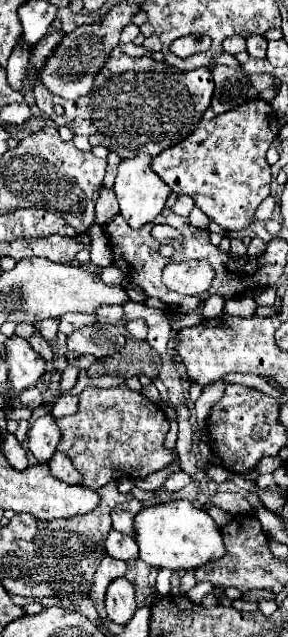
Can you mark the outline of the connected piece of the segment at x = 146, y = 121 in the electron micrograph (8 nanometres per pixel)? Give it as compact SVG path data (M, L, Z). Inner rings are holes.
M120 46L112 50L106 66L96 76L90 94L74 102L52 94L42 82L36 82L34 86L38 108L58 126L68 126L74 134L86 136L92 146L104 146L120 158L132 158L140 152L158 156L166 148L182 142L202 120L202 112L210 106L212 92L214 82L208 68L170 72L152 58L130 58ZM54 104L62 104L66 114L56 116Z

